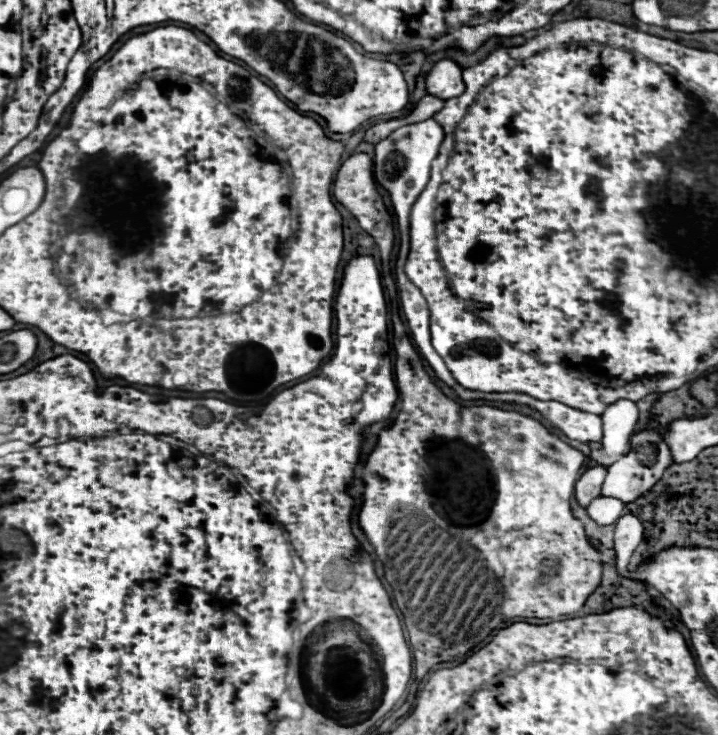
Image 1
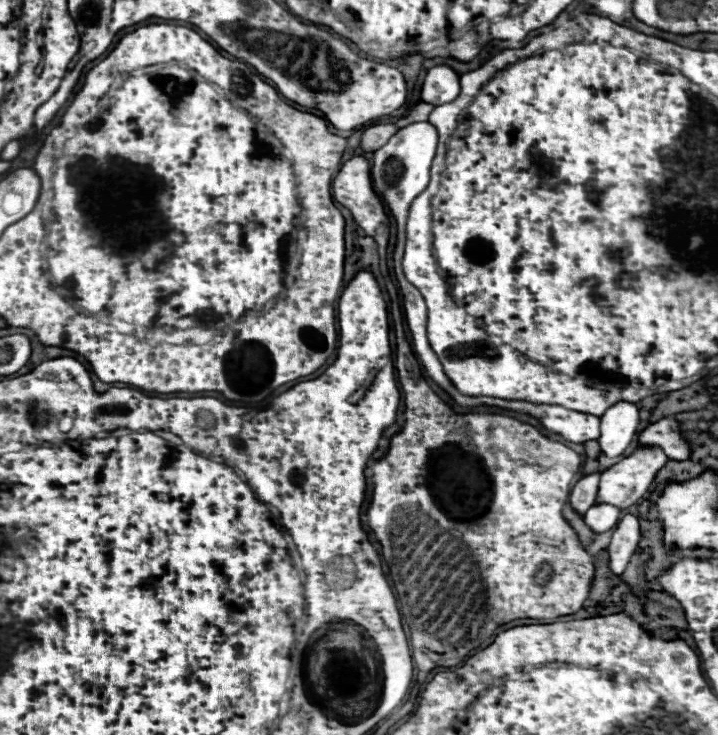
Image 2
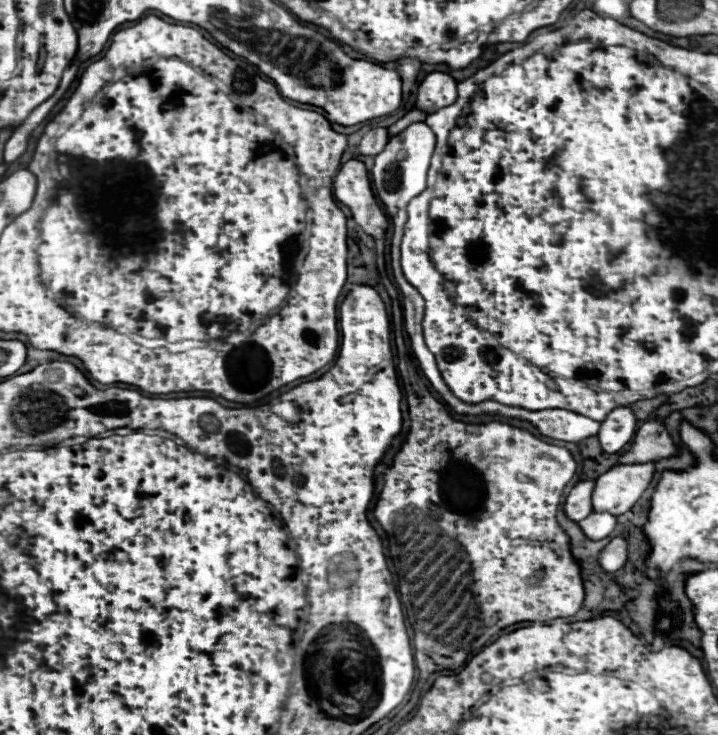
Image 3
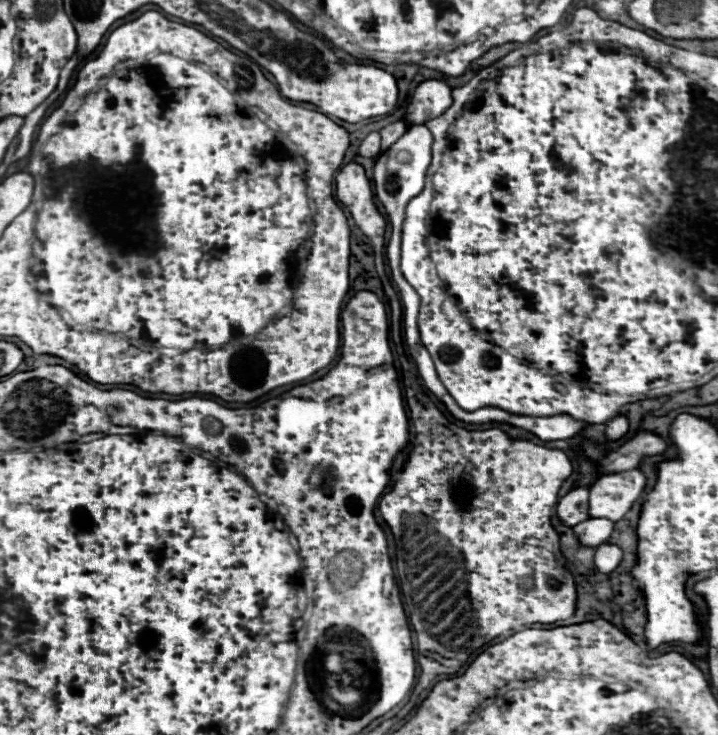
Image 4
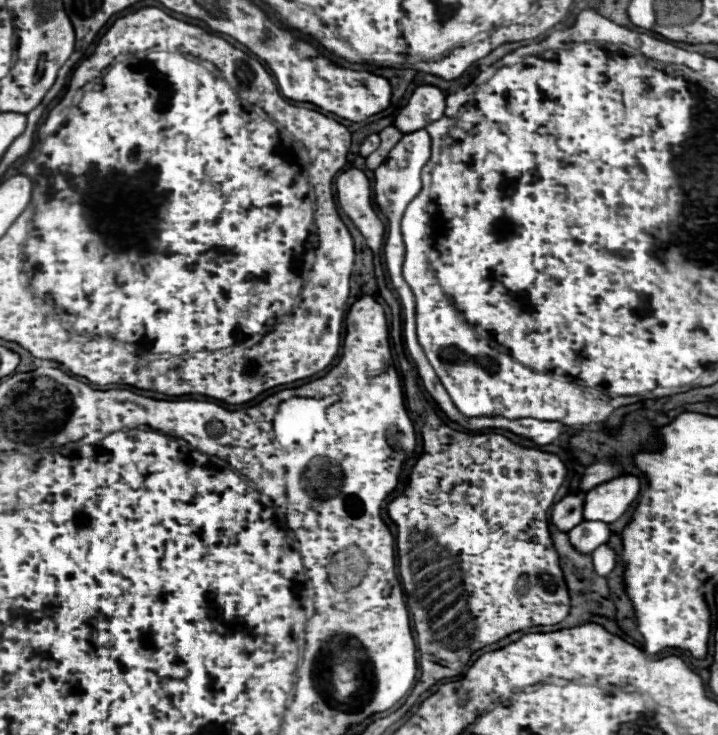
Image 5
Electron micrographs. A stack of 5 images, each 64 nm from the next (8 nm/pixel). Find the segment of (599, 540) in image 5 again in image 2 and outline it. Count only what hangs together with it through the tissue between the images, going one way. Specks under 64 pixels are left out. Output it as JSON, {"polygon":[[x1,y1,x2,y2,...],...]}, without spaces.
{"polygon":[[594,504,590,506,590,510,584,514,586,524,594,530,594,532,606,532,610,528,614,528,618,524,620,518,620,510,614,508,612,504]]}

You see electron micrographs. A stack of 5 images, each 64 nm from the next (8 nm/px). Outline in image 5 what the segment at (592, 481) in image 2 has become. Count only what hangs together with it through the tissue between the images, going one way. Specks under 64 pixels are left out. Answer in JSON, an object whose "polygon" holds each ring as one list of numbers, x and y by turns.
{"polygon":[[584,492,568,494,564,496,554,508,552,508,552,524,564,532,572,530,578,522,584,520]]}

